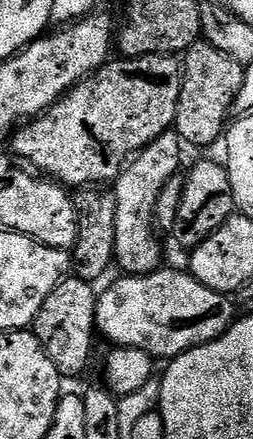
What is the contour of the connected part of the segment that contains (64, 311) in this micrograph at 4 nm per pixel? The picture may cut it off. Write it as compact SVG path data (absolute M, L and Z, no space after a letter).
M68 275L66 280L60 280L58 286L45 298L41 310L37 314L33 331L41 342L45 354L57 366L60 377L79 376L87 368L91 360L91 347L97 341L95 327L95 301L97 292L88 281L78 276Z

